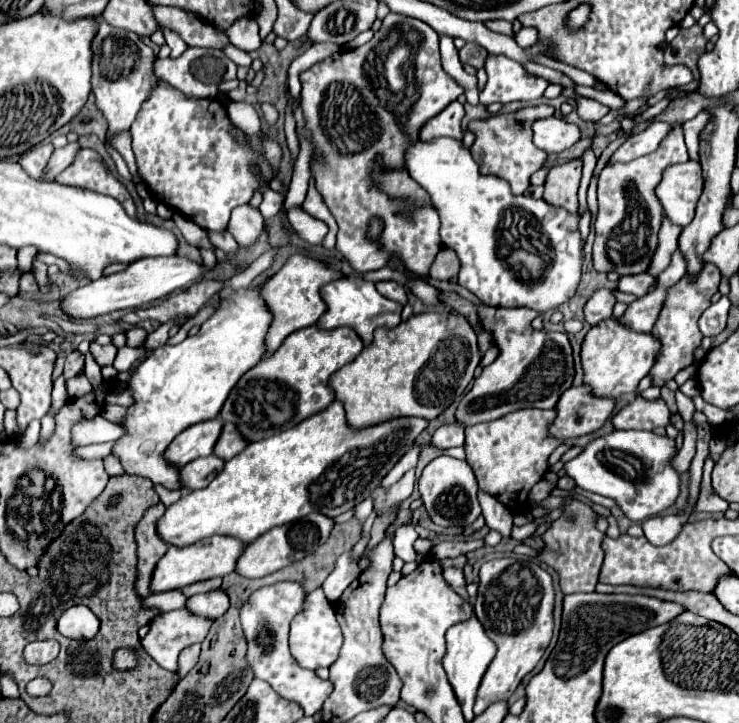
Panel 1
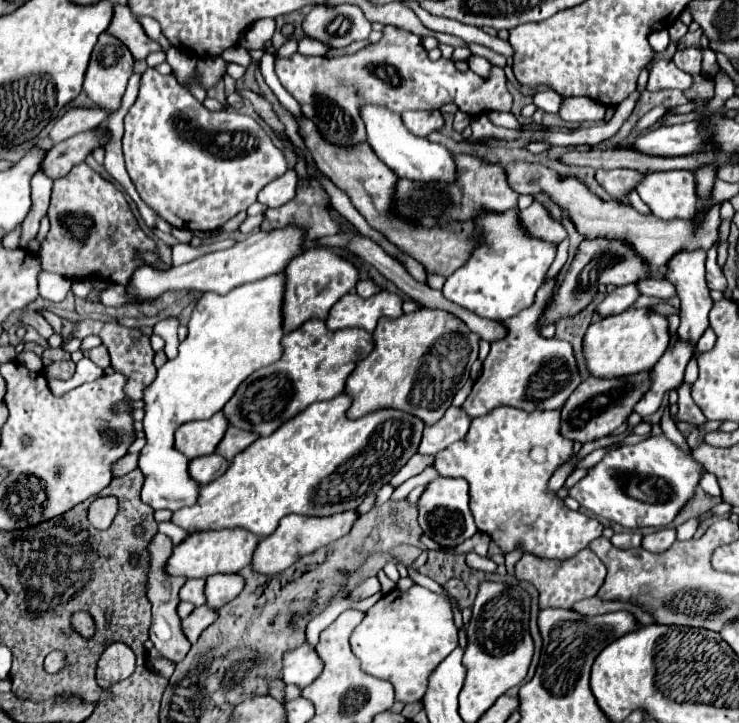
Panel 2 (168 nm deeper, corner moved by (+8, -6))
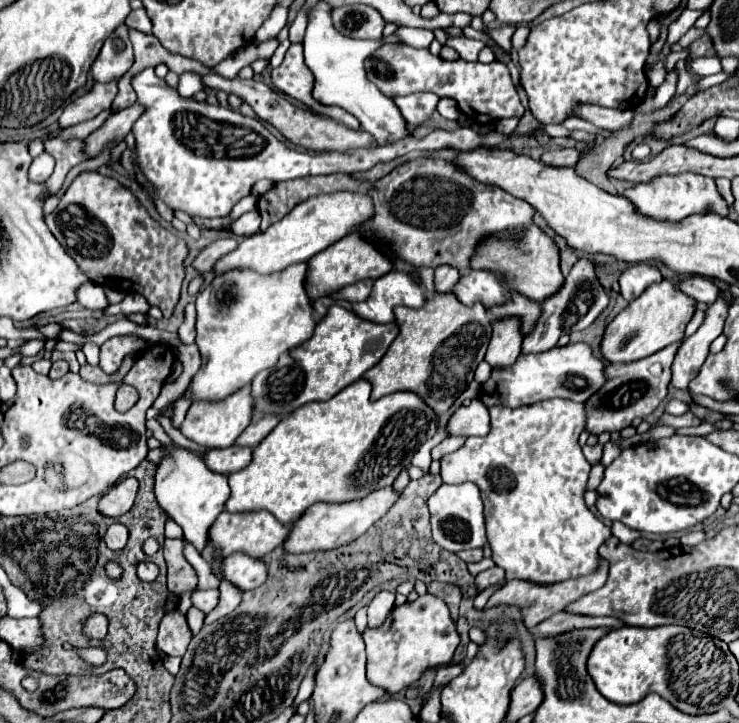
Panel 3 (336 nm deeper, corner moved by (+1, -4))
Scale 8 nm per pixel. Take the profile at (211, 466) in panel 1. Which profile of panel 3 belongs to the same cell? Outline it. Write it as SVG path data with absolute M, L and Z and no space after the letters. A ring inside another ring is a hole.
M240 445L210 449L208 453L204 453L204 463L208 465L208 469L216 473L224 473L224 475L244 469L250 461L252 461L252 449L240 447Z

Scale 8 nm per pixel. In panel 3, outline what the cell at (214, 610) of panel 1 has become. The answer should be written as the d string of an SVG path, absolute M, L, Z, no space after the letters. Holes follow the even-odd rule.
M232 553L232 557L226 557L222 563L222 573L224 579L232 581L242 591L256 589L268 577L264 561L256 557L246 557L246 553Z

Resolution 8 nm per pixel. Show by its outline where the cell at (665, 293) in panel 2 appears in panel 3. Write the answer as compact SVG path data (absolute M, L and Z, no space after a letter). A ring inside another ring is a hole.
M688 277L682 281L676 281L676 285L678 285L678 289L682 289L690 297L694 297L696 301L702 301L708 305L714 303L722 293L722 289L712 279L706 279L706 277Z

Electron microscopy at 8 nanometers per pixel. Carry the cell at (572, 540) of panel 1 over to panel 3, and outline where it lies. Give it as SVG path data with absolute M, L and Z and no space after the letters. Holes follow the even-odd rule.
M602 559L600 563L600 569L596 573L590 573L586 577L578 577L578 579L572 579L572 581L562 581L562 583L556 583L556 585L534 585L534 583L528 583L528 581L506 581L506 585L502 589L498 589L486 603L484 609L490 609L490 607L496 607L496 605L514 605L518 609L522 609L522 623L526 627L536 627L538 623L542 623L544 619L548 619L550 615L562 611L566 605L570 605L572 601L600 589L604 585L608 577L608 561Z

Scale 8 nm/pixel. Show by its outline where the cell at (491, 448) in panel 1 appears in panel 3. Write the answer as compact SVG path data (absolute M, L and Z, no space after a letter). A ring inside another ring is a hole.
M548 399L538 405L518 409L492 405L488 411L492 419L490 433L486 437L468 437L458 451L444 455L440 459L440 475L444 483L458 485L470 481L482 491L486 537L492 549L492 561L506 571L508 581L522 579L538 585L552 585L594 573L600 567L598 547L612 533L610 527L606 527L584 503L590 473L590 463L584 459L578 445L578 435L586 425L584 403Z

